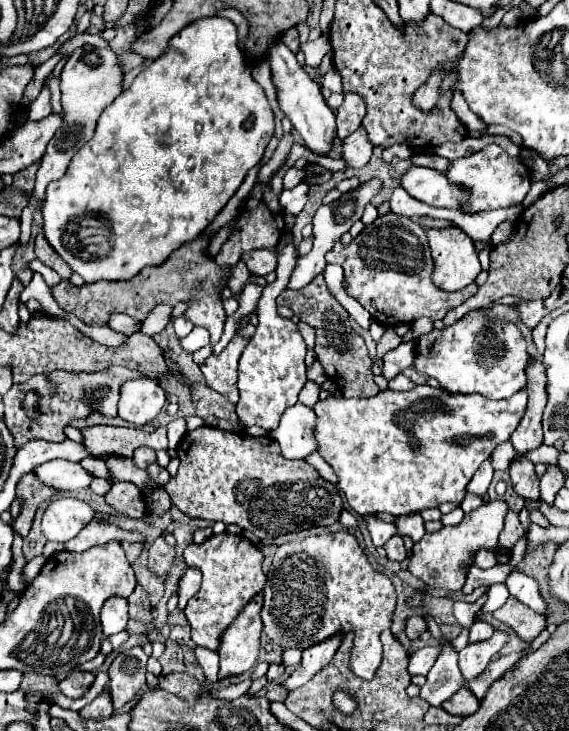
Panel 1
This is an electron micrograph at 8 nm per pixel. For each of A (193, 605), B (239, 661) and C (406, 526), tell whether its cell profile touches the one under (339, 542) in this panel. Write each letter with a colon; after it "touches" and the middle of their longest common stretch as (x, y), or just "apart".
A: touches (264, 583)
B: touches (260, 611)
C: apart

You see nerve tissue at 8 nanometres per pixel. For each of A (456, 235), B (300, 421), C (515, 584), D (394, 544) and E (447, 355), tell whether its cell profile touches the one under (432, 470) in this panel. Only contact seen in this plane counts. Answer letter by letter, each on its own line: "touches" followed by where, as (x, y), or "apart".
A: apart
B: touches (315, 429)
C: apart
D: apart
E: touches (481, 394)

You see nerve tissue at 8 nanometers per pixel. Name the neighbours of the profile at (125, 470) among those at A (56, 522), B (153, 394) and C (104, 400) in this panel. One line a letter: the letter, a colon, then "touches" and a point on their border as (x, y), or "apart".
A: apart
B: apart
C: apart

